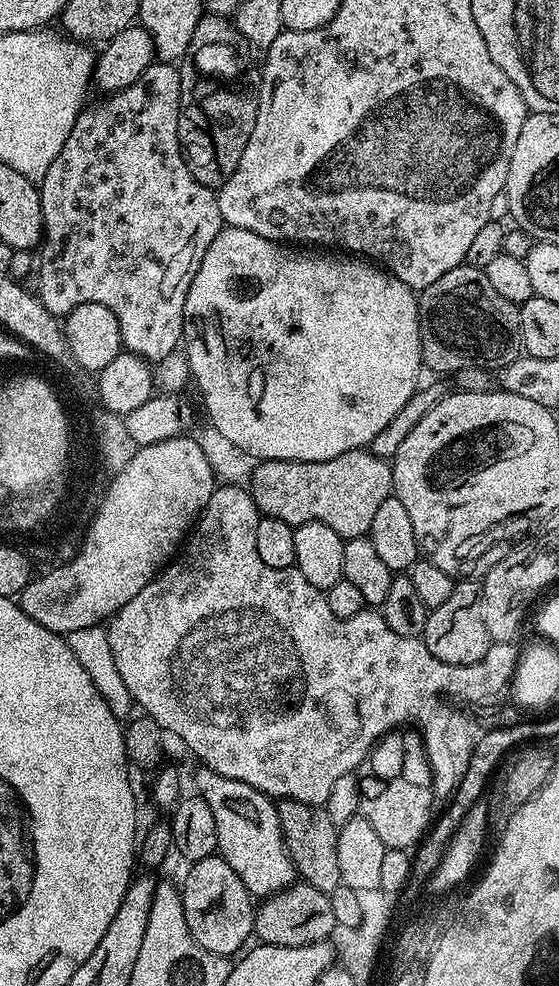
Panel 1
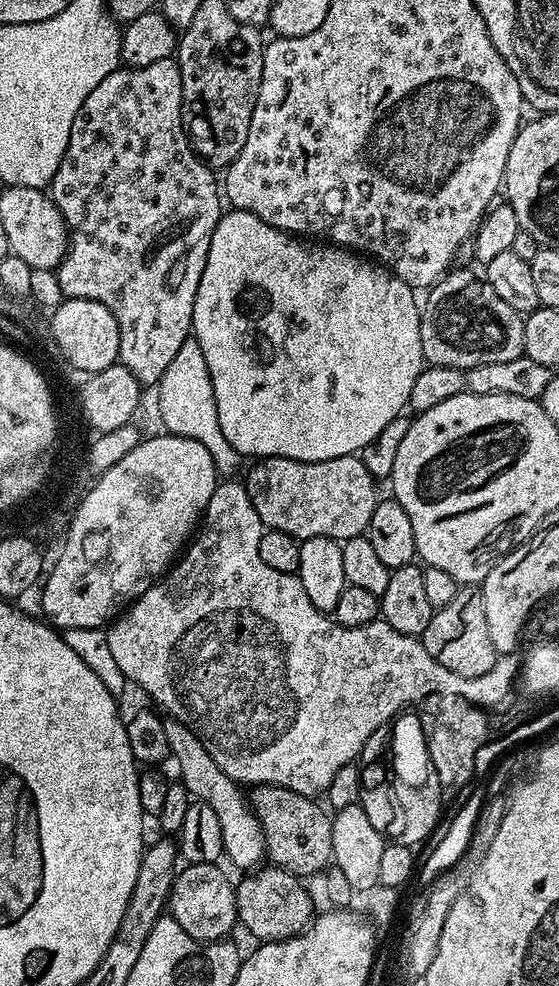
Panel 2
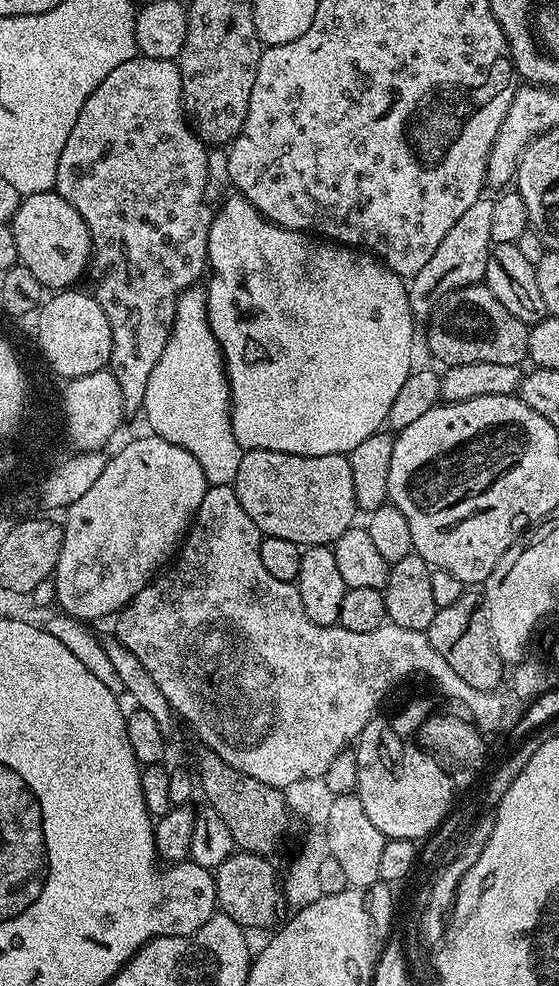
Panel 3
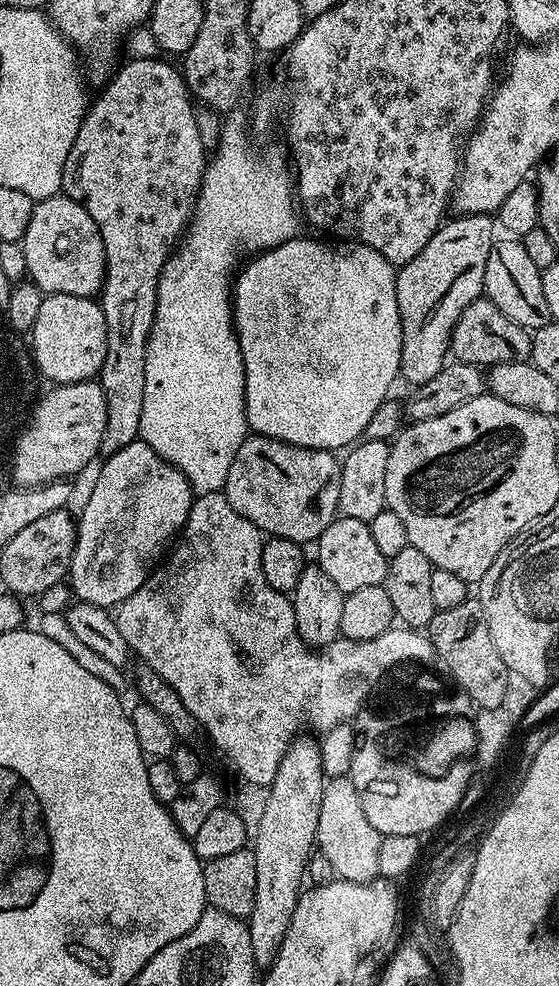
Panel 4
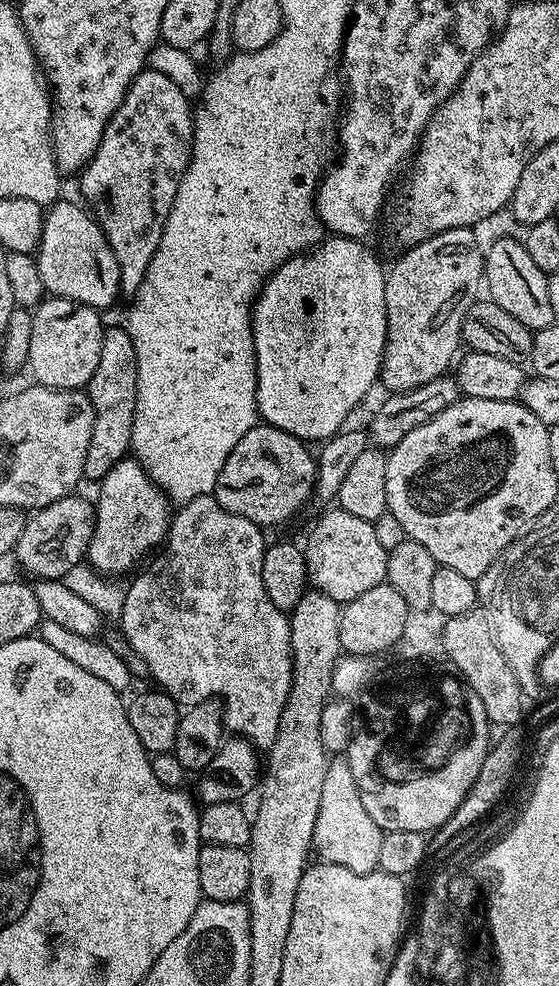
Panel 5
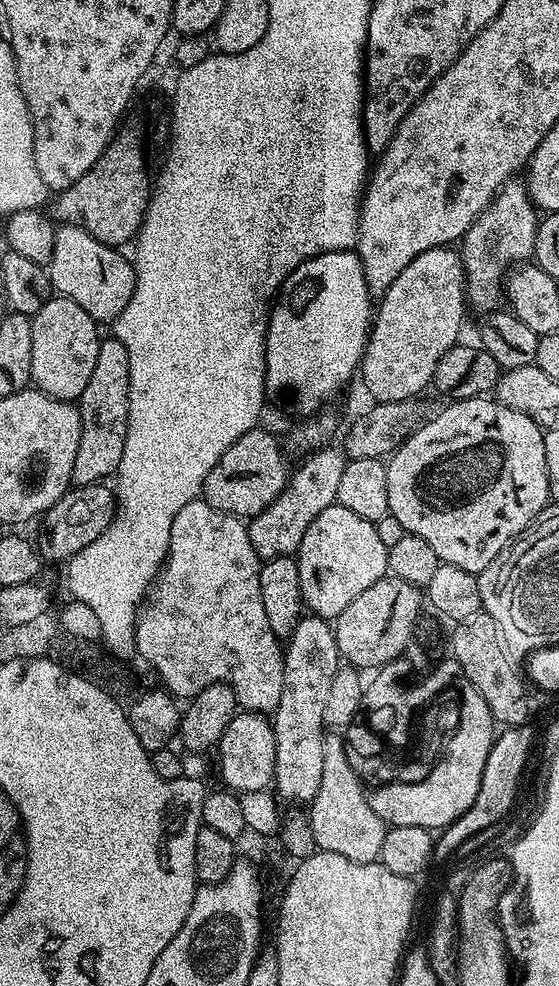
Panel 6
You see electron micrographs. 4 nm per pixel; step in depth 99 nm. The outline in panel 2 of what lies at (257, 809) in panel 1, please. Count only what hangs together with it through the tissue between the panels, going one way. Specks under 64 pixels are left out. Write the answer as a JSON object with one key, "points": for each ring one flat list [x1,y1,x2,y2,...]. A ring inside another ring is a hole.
{"points":[[171,718,164,720,164,726,171,759,176,759,176,768,180,771,179,783,184,785,190,797,210,806,210,810,218,814,218,823,222,825,222,846,226,860,236,868,244,868,243,870,261,867,266,856,263,830,259,818,252,811,245,789,221,770,218,762,210,758,206,746,198,742,198,738,189,728]]}

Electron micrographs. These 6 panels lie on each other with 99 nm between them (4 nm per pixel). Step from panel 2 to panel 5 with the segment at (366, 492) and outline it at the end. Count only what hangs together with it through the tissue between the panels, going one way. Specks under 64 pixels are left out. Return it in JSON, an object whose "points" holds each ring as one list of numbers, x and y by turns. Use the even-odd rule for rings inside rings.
{"points":[[258,422,246,434,242,434,238,446,230,450,226,466,218,474,214,493,218,506,250,518,261,529,269,530,275,524,292,520,304,508,308,499,313,499,316,487,316,466,318,463,305,441,265,422]]}

